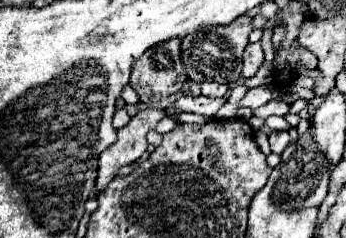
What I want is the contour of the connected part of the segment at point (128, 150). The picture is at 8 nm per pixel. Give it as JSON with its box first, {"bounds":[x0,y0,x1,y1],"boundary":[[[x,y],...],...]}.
{"bounds":[96,107,164,191],"boundary":[[[148,107],[132,117],[130,125],[124,129],[118,129],[118,141],[102,151],[98,159],[98,181],[96,191],[102,191],[116,175],[116,171],[124,165],[130,165],[142,157],[142,153],[148,147],[146,133],[158,125],[160,119],[164,119],[162,109]]]}

